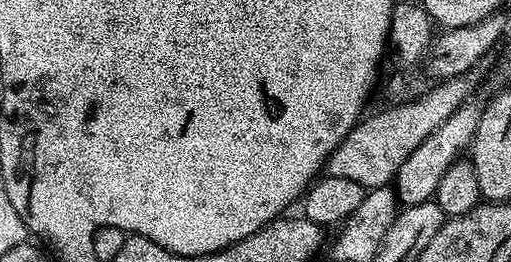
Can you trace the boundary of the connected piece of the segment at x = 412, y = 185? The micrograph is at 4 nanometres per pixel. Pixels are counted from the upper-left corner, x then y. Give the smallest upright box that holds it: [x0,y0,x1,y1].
[394,101,481,206]

